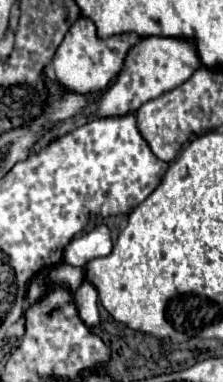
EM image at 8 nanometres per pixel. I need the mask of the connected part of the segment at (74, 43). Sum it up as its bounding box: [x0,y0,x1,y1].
[52,17,140,93]

